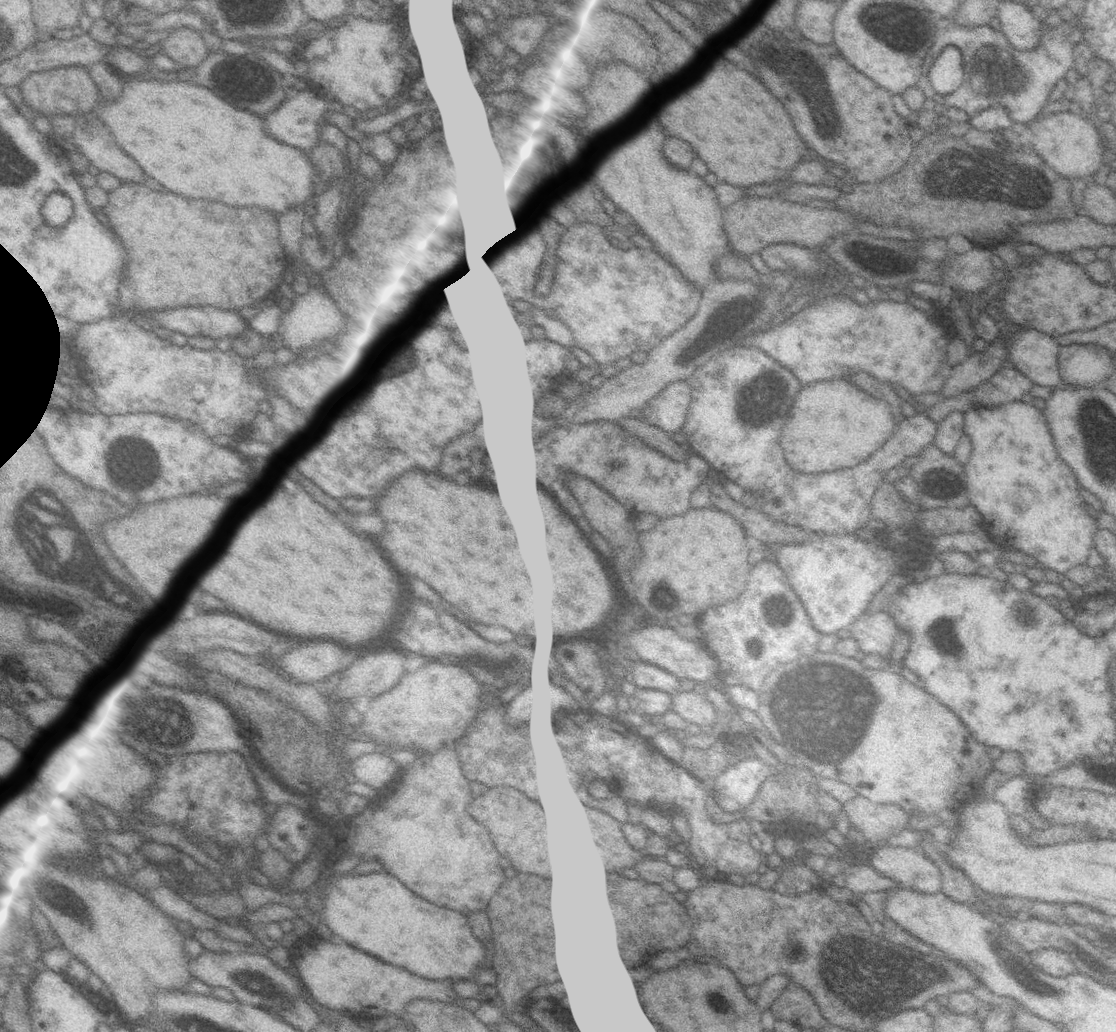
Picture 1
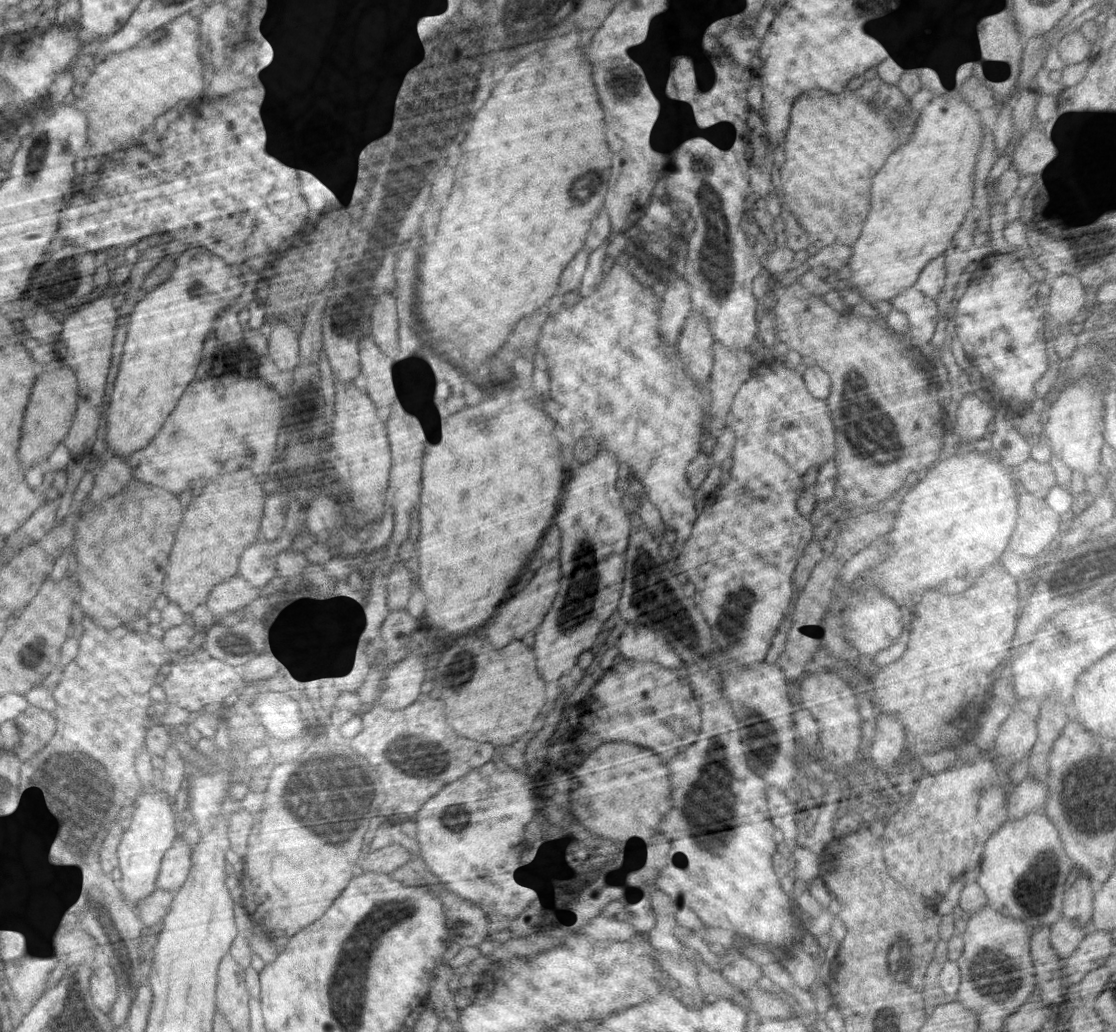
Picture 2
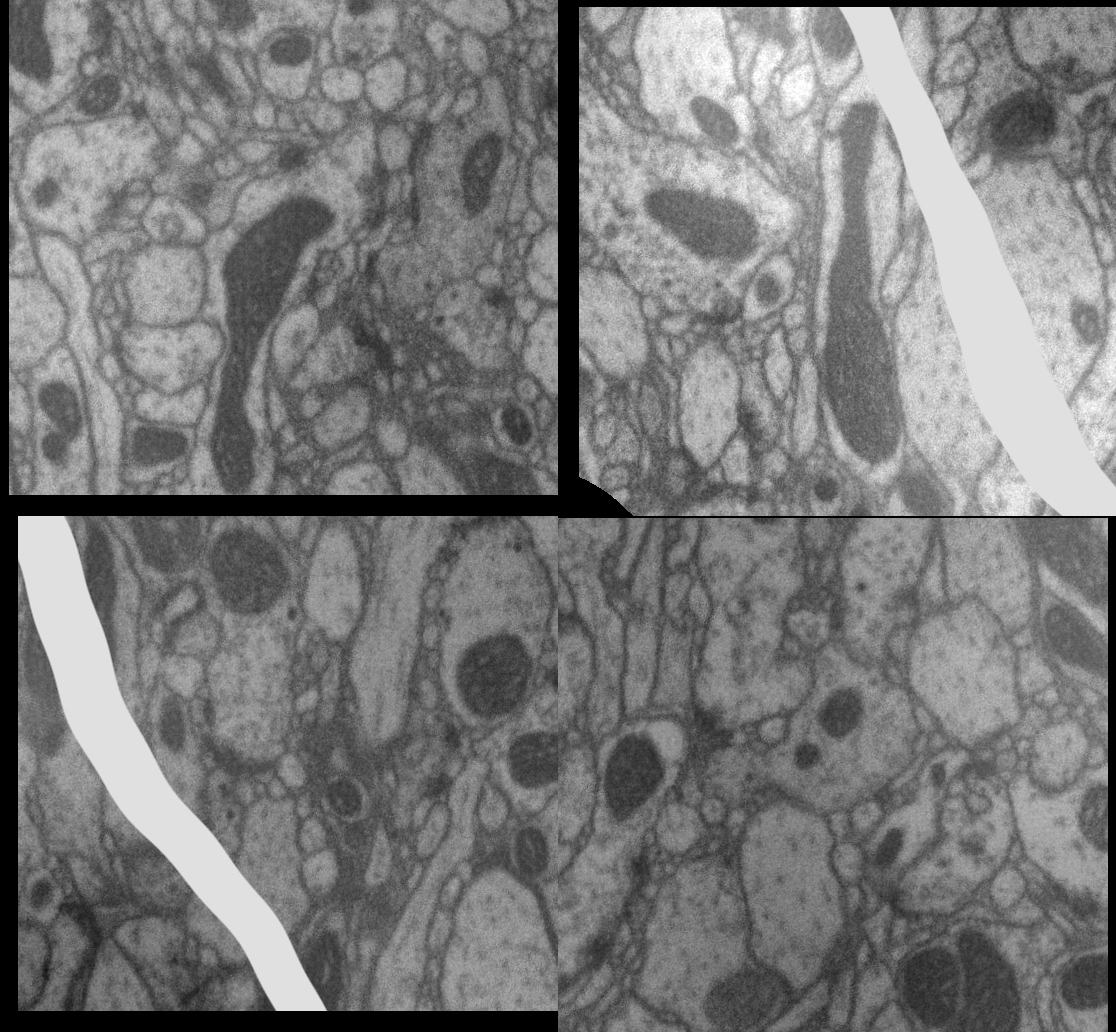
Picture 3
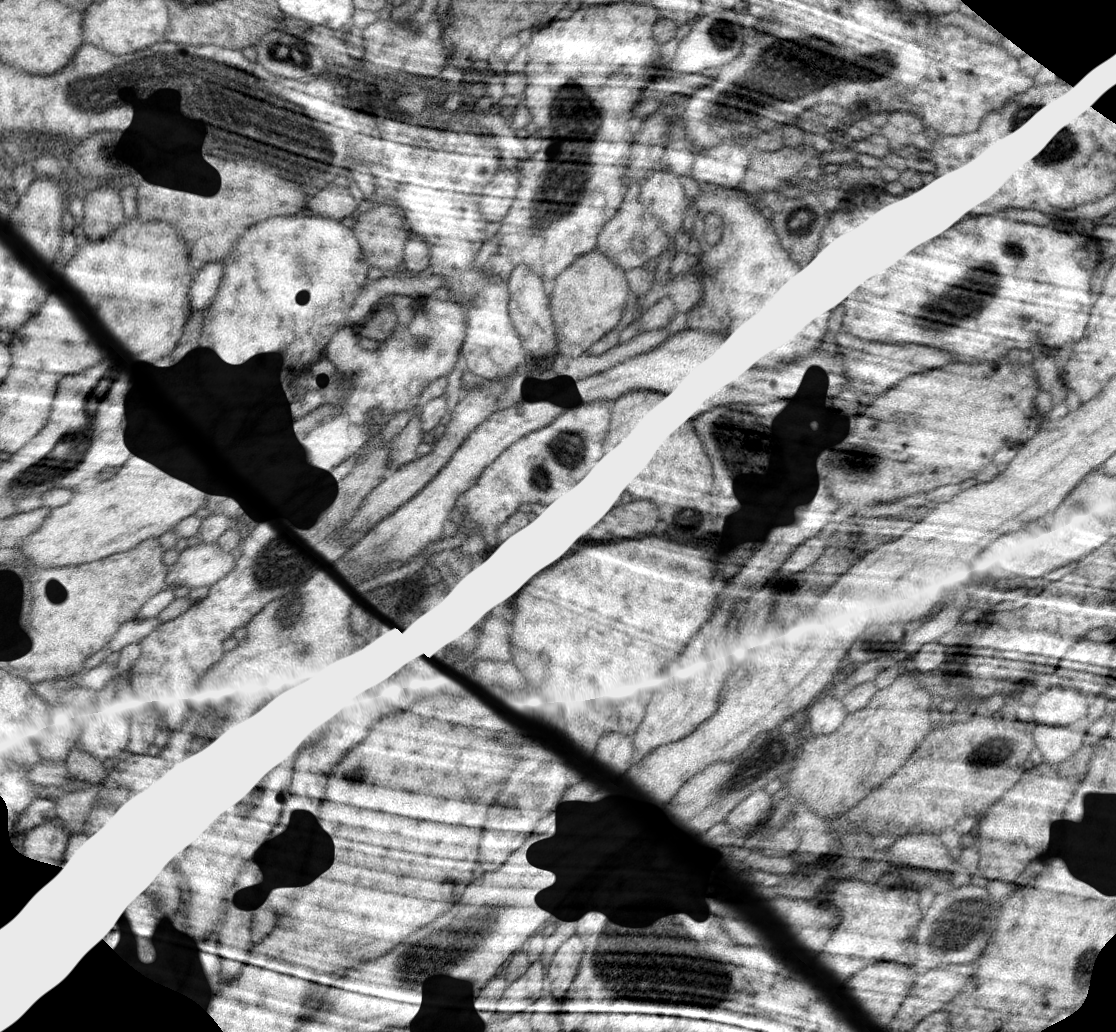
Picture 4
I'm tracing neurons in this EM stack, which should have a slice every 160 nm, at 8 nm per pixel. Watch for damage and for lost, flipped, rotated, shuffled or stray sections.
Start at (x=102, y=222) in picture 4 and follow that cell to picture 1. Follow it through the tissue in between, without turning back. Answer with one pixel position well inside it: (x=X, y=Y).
(x=616, y=36)

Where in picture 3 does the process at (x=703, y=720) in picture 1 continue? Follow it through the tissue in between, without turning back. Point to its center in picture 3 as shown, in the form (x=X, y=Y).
(x=430, y=836)

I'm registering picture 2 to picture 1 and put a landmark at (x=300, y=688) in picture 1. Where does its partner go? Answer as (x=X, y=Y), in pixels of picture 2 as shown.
(x=355, y=279)

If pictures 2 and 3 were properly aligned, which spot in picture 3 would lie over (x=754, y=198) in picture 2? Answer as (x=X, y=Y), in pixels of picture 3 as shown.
(x=635, y=881)

